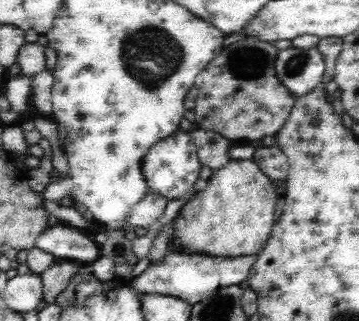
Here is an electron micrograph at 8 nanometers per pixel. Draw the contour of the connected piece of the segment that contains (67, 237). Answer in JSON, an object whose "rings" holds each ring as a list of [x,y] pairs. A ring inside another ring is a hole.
{"rings":[[[67,225],[47,227],[37,236],[34,247],[51,253],[57,261],[78,261],[89,264],[100,256],[100,246],[85,230]]]}

